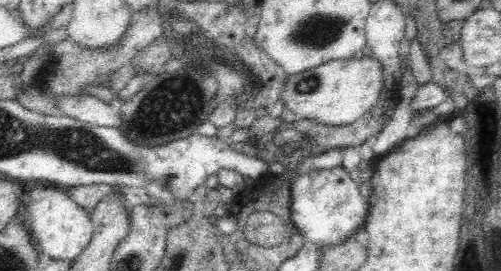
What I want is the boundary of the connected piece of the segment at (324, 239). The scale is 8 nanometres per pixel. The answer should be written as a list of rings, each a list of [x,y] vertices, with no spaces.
[[[342,167],[302,172],[291,188],[291,219],[304,235],[302,249],[309,251],[315,246],[323,250],[335,247],[361,231],[367,218],[368,202],[362,198],[356,185]]]

